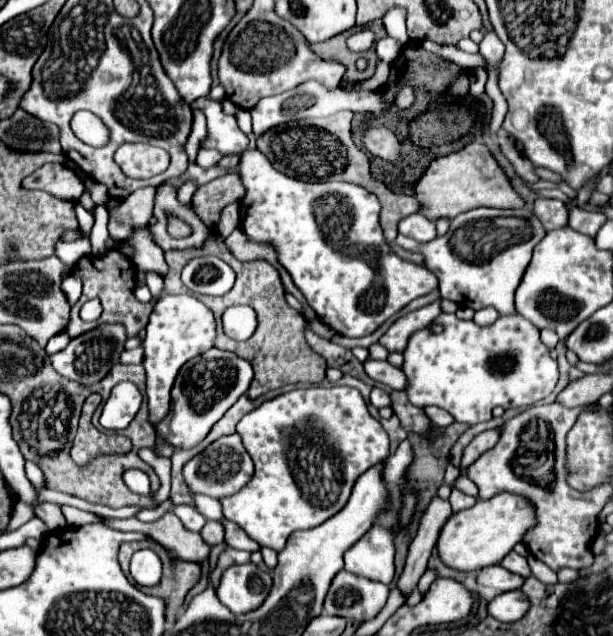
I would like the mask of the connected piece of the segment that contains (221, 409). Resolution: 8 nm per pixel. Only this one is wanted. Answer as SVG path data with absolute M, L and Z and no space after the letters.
M211 348L189 360L177 374L175 386L171 390L169 414L155 426L156 444L154 452L158 456L171 456L175 448L195 448L205 440L213 424L217 424L223 414L243 396L253 380L253 366L239 358L235 352Z

